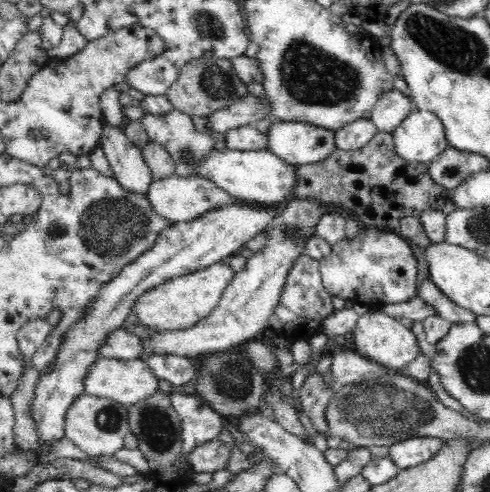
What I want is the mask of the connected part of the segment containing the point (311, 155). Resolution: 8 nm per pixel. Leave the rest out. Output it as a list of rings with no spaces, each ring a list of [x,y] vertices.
[[[272,120],[266,150],[290,166],[300,166],[318,162],[332,154],[332,150],[336,150],[336,142],[332,130],[306,122]]]

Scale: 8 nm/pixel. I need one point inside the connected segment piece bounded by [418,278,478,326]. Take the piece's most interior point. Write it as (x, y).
(429, 292)

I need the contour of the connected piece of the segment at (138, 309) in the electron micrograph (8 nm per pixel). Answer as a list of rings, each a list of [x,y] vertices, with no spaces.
[[[214,264],[204,270],[184,274],[180,278],[172,278],[156,288],[144,292],[140,298],[136,298],[130,312],[150,332],[178,332],[178,330],[192,328],[192,326],[200,324],[200,320],[208,318],[218,308],[228,284],[232,282],[232,278],[236,274],[238,272],[226,264]]]

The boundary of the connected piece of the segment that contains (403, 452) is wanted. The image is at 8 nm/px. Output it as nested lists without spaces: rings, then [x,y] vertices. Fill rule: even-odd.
[[[412,438],[390,446],[390,458],[398,470],[408,470],[428,464],[428,460],[436,458],[442,446],[446,446],[446,442],[440,438]]]

